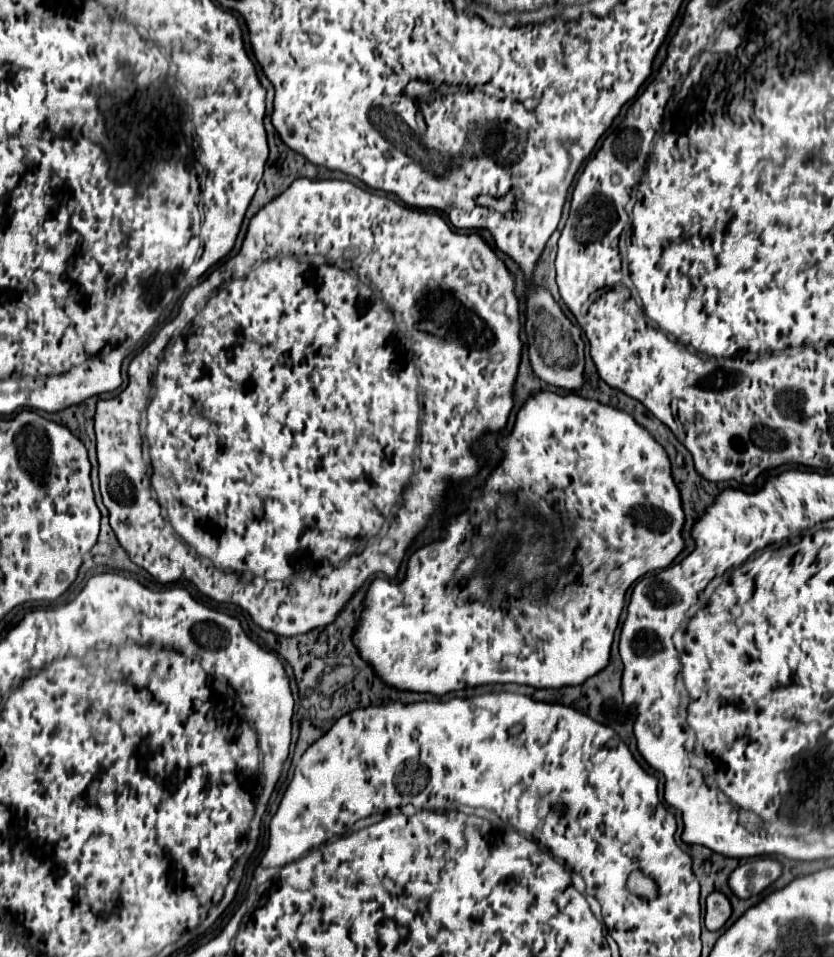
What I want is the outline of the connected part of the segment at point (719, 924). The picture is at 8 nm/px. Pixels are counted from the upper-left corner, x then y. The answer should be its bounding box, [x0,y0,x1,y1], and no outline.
[705,892,731,932]

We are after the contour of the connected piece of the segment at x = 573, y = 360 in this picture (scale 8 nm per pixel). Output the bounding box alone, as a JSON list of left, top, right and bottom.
[527,288,585,392]

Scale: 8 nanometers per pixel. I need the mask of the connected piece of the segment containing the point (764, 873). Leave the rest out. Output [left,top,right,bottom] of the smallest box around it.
[727,860,781,898]

